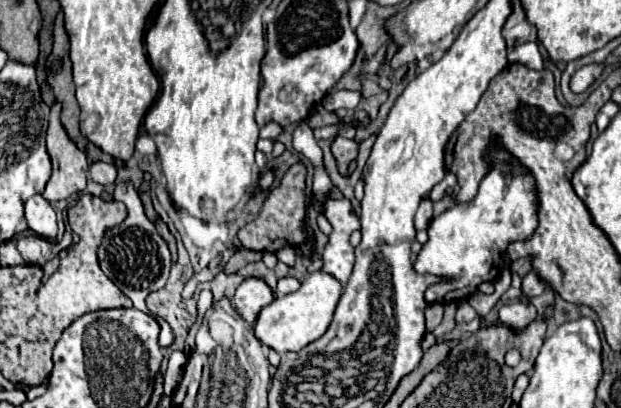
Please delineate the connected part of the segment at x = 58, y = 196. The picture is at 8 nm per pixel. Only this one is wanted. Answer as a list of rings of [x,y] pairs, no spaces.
[[[60,103],[52,105],[50,125],[46,133],[46,145],[52,159],[52,177],[42,193],[42,197],[50,203],[68,199],[70,195],[86,189],[86,173],[88,159],[84,151],[80,151],[70,137],[66,135],[60,123]]]

